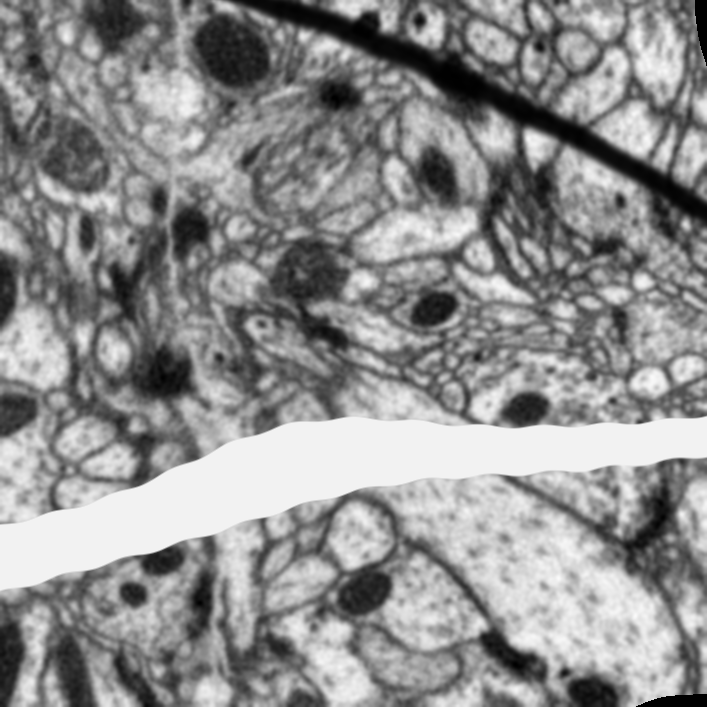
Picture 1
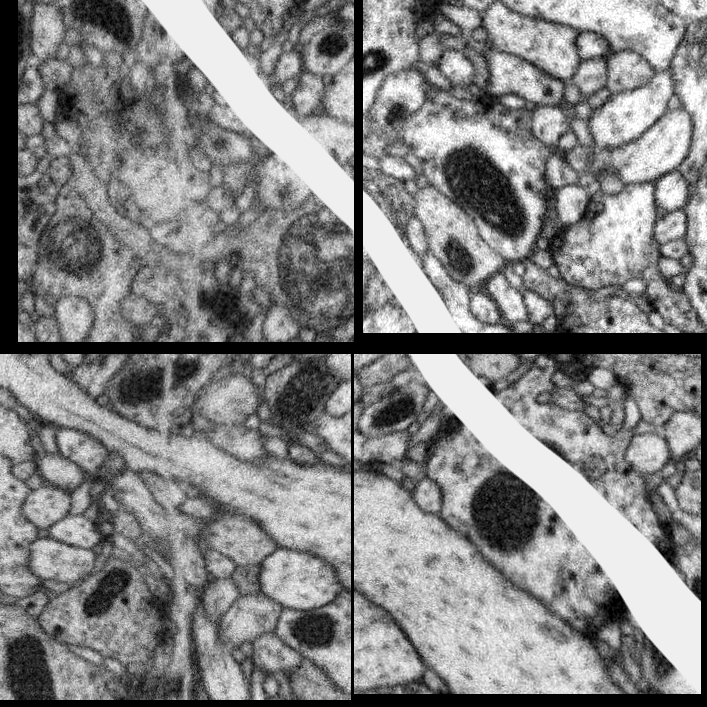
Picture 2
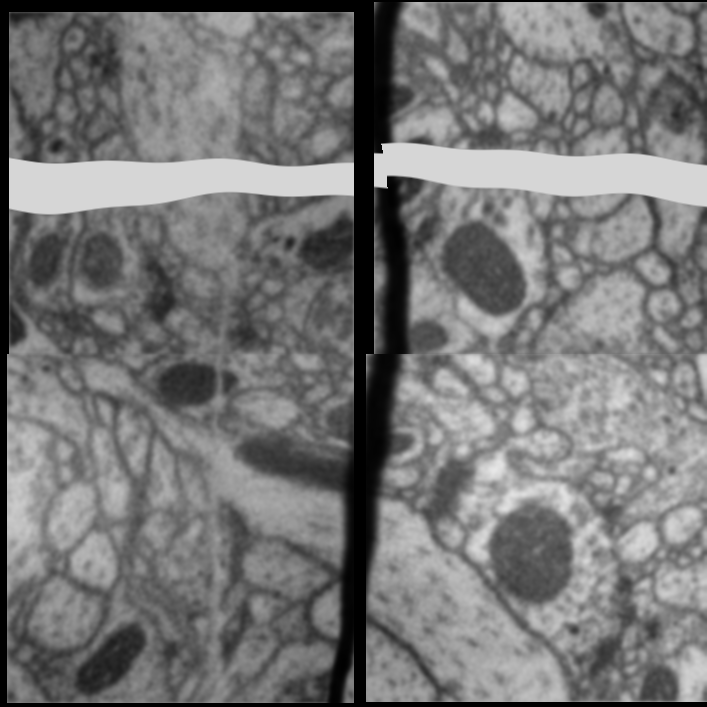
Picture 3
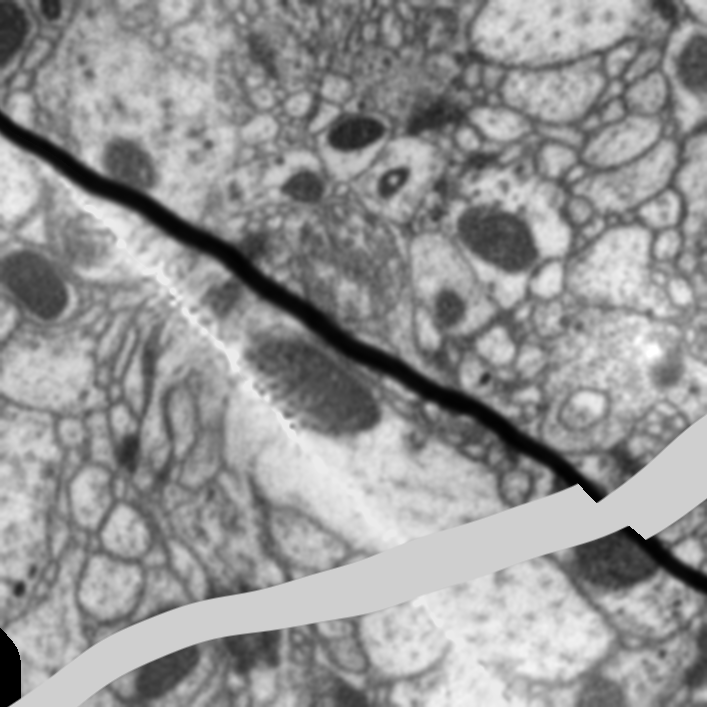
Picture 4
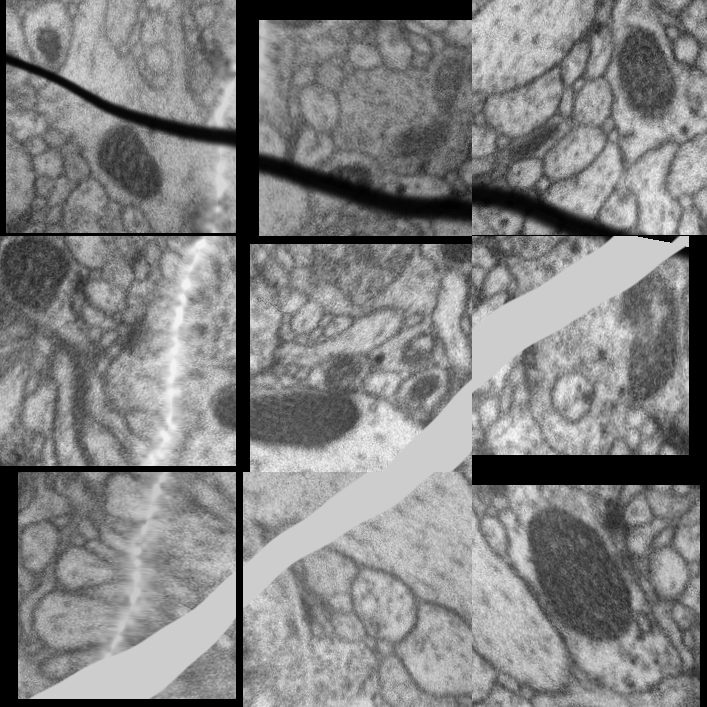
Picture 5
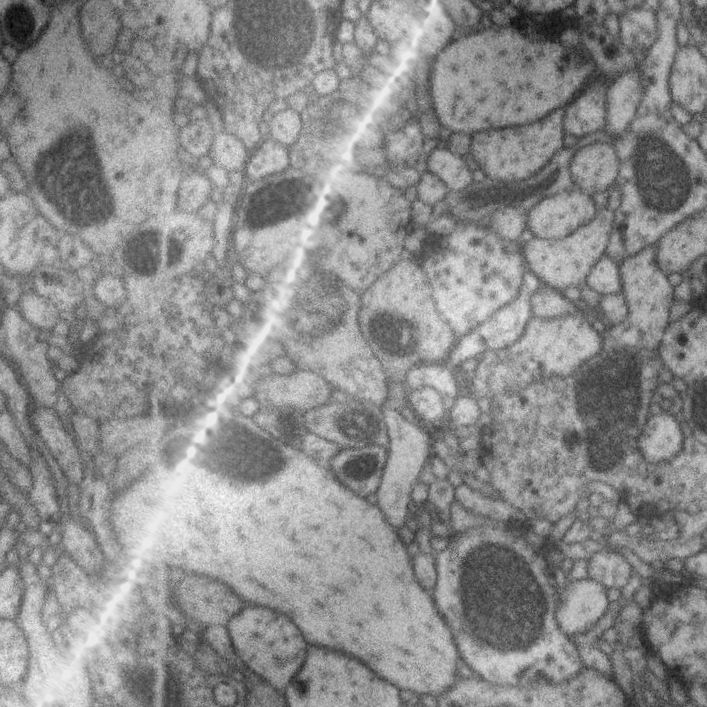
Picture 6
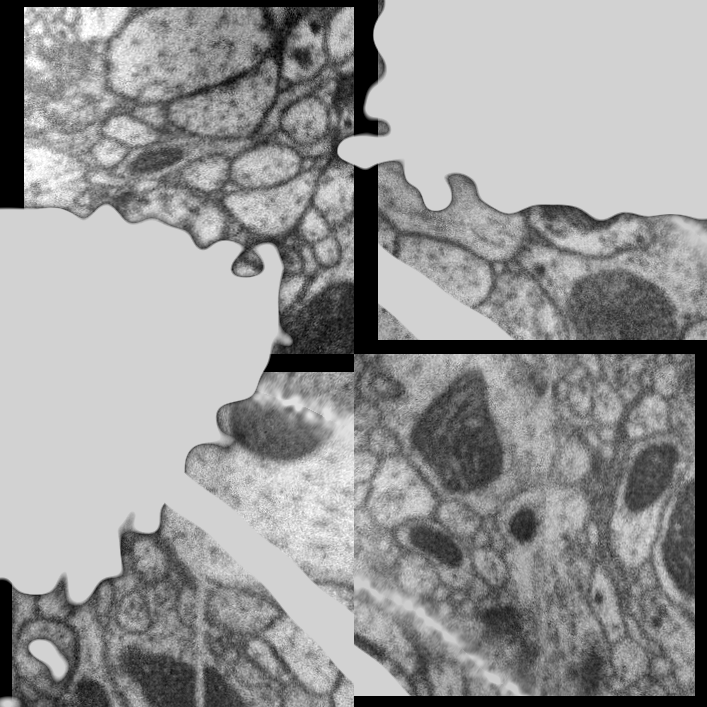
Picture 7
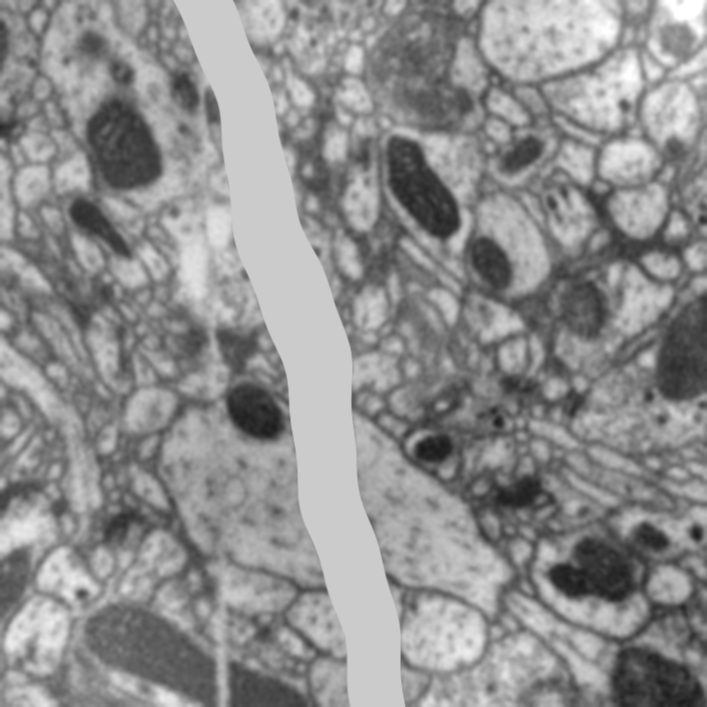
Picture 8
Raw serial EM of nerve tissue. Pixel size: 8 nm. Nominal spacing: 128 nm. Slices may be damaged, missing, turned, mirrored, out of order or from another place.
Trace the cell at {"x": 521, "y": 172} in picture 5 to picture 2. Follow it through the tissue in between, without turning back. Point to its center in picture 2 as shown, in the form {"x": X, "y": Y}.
{"x": 548, "y": 123}

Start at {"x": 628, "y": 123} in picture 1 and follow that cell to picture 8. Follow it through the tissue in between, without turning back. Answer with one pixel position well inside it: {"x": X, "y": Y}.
{"x": 640, "y": 214}

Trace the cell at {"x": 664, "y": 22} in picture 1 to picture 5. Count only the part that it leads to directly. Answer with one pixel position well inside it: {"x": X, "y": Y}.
{"x": 633, "y": 337}

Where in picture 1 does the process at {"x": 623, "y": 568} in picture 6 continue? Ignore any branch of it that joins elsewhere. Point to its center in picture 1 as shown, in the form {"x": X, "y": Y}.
{"x": 688, "y": 367}

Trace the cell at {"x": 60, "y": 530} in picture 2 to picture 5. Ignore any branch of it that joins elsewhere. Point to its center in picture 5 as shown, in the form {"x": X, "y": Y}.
{"x": 80, "y": 570}

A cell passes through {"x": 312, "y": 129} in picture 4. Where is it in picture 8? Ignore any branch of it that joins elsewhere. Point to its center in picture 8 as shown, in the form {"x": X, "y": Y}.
{"x": 352, "y": 91}

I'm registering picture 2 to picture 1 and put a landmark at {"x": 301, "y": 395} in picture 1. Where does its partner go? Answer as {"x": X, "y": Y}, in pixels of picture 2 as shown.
{"x": 257, "y": 512}

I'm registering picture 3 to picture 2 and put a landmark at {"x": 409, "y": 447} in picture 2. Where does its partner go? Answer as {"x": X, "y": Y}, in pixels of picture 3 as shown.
{"x": 424, "y": 477}

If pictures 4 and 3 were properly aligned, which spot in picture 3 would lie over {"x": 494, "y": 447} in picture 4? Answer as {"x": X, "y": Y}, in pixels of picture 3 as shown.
{"x": 423, "y": 495}

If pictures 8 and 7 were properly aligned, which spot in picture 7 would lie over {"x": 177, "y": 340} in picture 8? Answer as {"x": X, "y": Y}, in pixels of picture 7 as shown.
{"x": 500, "y": 656}

